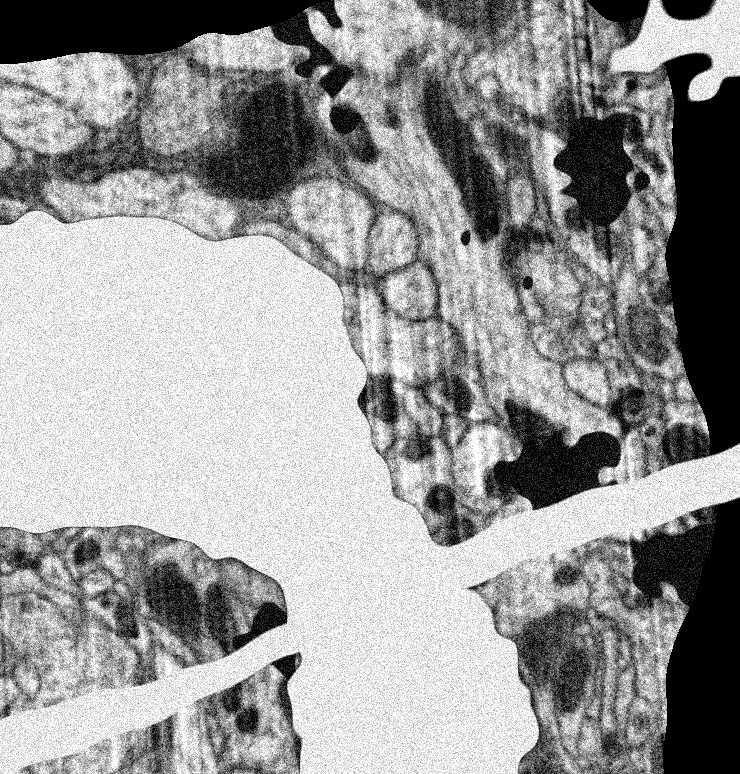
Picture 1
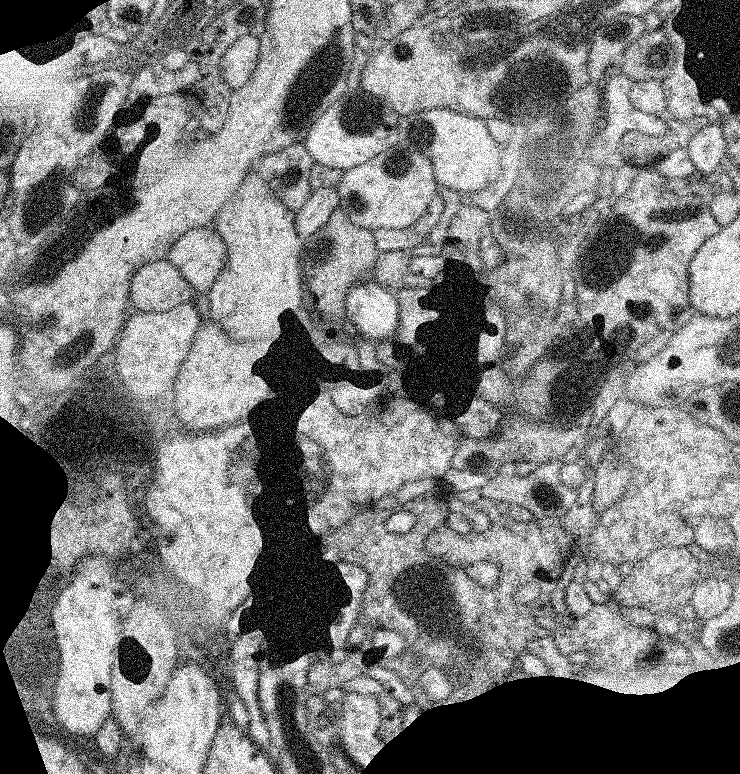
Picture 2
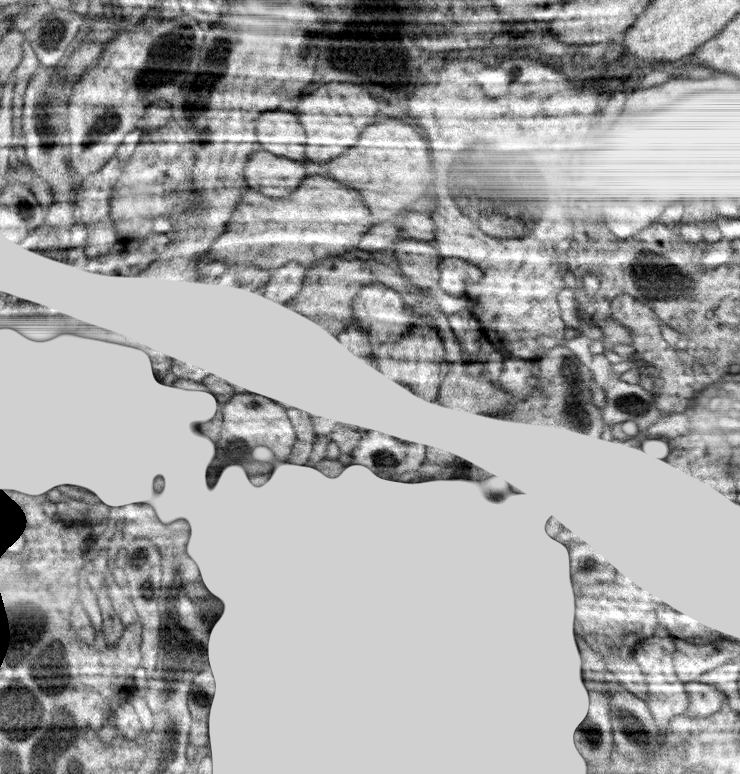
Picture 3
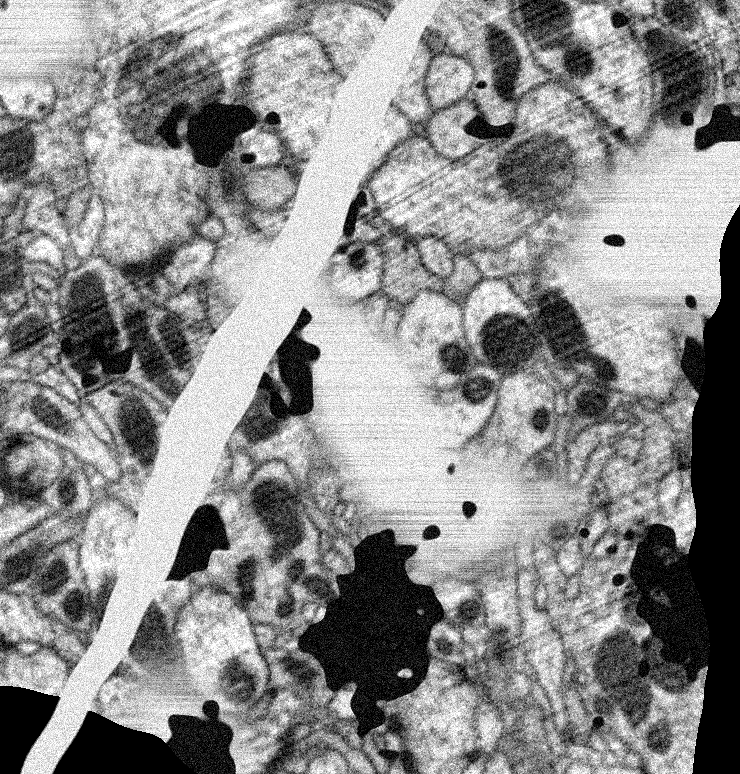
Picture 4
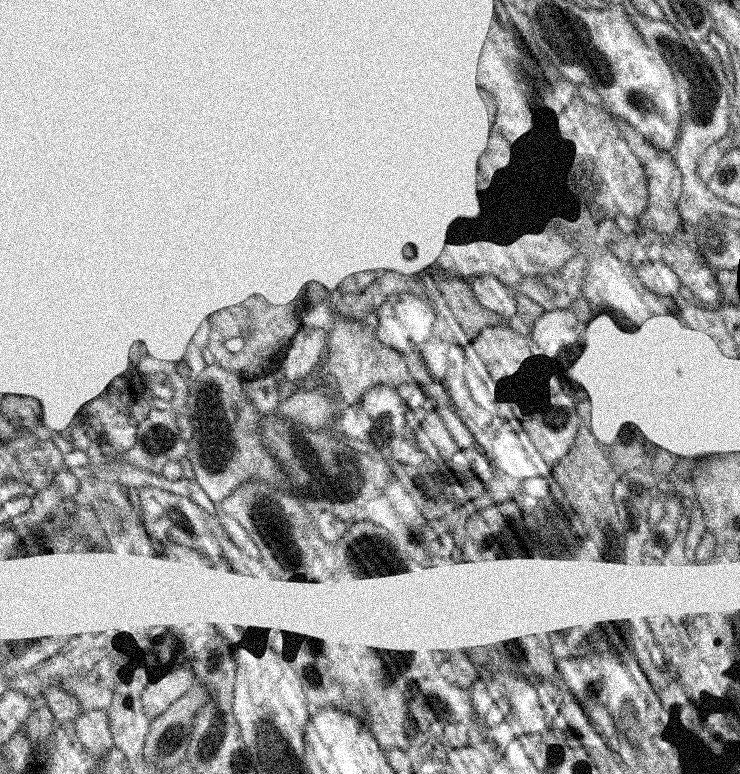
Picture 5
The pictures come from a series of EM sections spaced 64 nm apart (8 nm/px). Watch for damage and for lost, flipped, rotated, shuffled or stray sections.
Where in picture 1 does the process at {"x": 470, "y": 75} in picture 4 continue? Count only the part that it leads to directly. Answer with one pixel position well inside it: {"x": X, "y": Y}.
{"x": 393, "y": 241}

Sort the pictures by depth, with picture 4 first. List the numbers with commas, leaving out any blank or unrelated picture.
4, 5, 3, 2, 1

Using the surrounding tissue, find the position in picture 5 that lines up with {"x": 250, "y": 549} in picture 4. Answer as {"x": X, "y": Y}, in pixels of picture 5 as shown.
{"x": 361, "y": 671}

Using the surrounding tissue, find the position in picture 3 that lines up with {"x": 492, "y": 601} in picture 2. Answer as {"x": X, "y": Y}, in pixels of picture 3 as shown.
{"x": 700, "y": 331}

